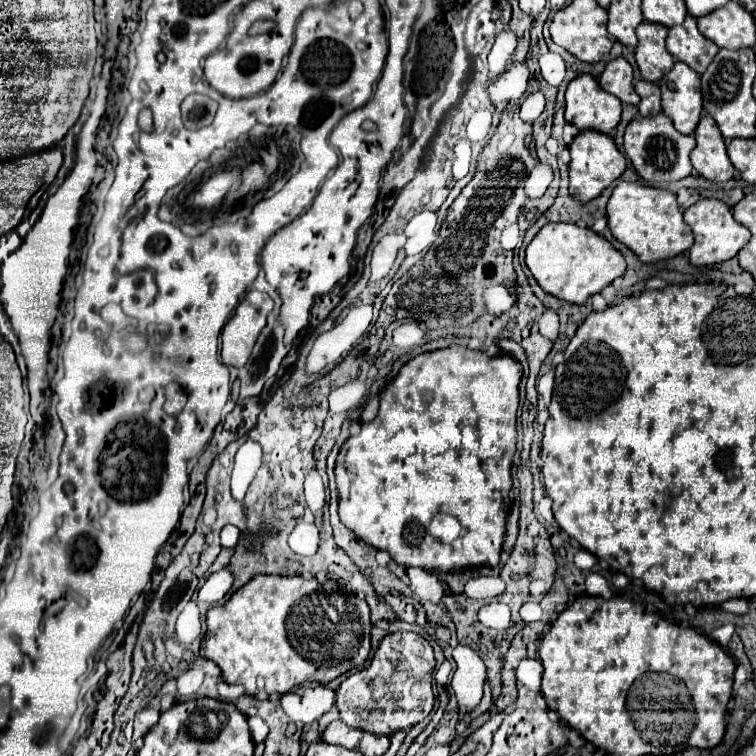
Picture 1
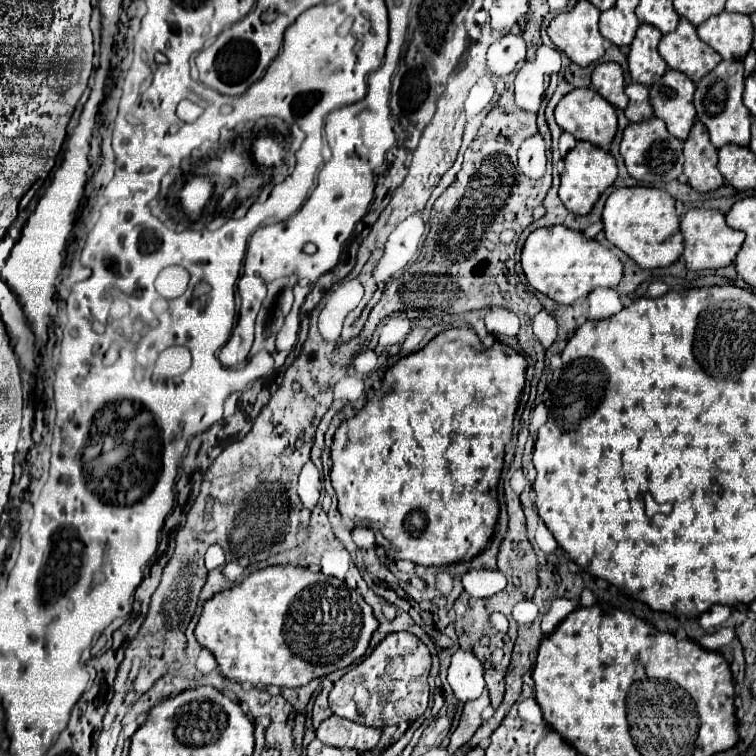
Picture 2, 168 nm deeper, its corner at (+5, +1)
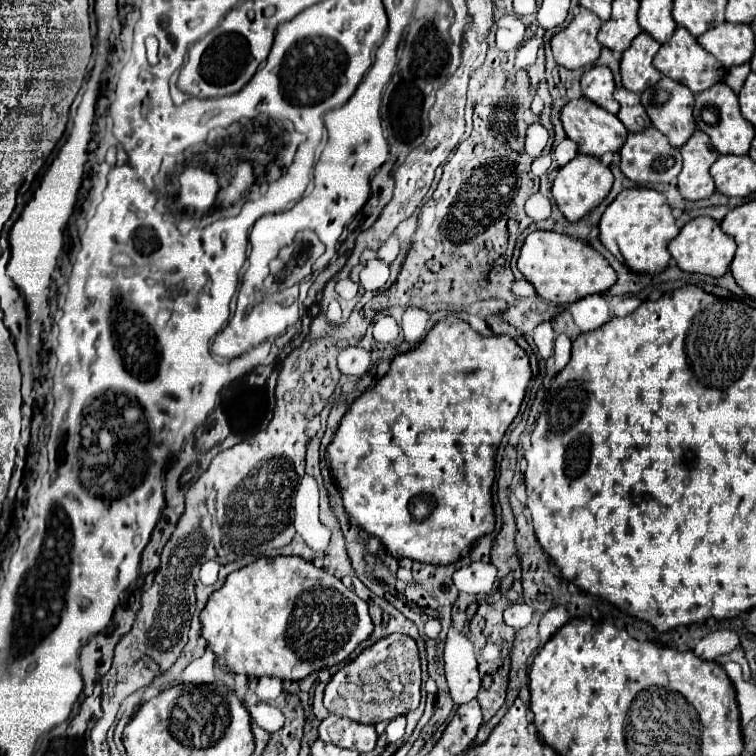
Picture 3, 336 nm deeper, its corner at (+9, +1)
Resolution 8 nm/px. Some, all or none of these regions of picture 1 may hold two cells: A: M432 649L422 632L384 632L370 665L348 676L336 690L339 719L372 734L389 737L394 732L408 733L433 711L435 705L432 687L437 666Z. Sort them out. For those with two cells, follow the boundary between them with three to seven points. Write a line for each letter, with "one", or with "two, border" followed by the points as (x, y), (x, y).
A: one

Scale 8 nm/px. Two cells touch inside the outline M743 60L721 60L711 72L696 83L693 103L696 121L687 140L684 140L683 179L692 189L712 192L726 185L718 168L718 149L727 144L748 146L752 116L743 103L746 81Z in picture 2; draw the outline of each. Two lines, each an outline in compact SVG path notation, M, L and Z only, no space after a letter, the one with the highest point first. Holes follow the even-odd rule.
M721 60L711 72L696 83L693 103L696 118L705 124L711 143L717 150L727 144L748 146L752 116L743 103L744 84L746 81L743 60Z
M698 119L684 140L683 179L699 192L712 192L726 185L718 168L717 147L711 143L705 124Z

